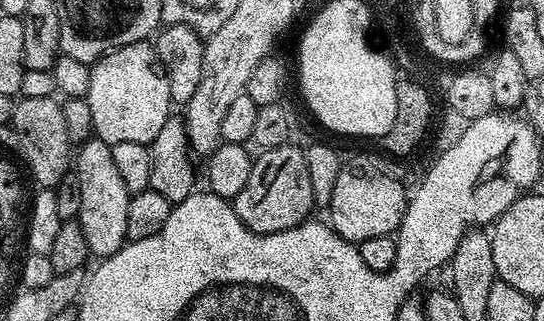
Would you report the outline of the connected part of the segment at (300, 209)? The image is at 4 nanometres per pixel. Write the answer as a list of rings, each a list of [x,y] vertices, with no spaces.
[[[294,142],[286,143],[280,147],[269,147],[260,150],[254,156],[249,181],[245,181],[241,193],[233,200],[233,206],[237,217],[253,233],[268,235],[269,233],[281,233],[285,229],[293,229],[298,223],[308,222],[310,211],[315,207],[315,198],[313,197],[313,185],[309,182],[309,161],[307,152],[302,146],[295,147]]]

